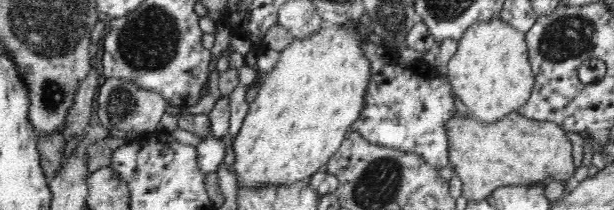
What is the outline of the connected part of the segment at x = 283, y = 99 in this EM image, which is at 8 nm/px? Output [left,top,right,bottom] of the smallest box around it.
[233,23,371,187]

